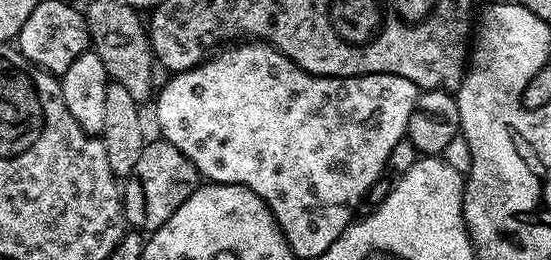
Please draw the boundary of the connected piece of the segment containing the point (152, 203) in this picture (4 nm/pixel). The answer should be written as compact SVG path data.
M161 138L151 139L144 146L136 166L130 176L125 177L124 191L122 194L122 211L126 214L127 225L131 229L143 234L155 232L188 197L200 186L200 177L196 166L176 150L166 140Z

